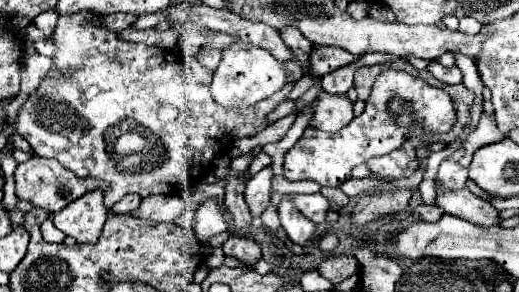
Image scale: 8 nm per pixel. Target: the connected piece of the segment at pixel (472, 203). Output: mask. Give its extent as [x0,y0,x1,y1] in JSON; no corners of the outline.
[436,188,500,226]

